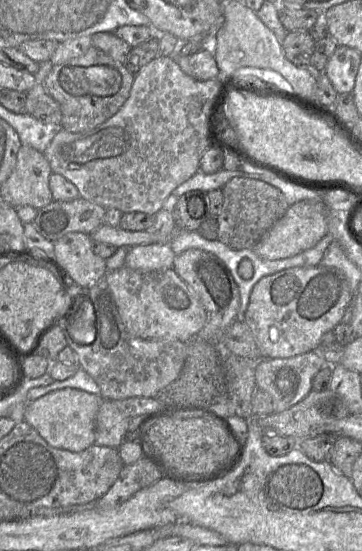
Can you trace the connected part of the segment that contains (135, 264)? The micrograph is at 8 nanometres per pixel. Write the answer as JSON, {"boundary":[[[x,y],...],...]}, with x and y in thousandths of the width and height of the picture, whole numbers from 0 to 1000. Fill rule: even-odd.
{"boundary":[[[464,443],[384,445],[359,450],[343,483],[392,494],[459,490],[478,485],[483,466]]]}

